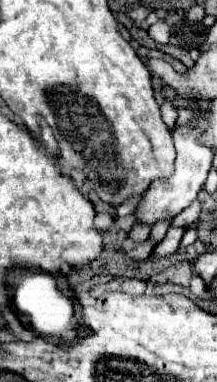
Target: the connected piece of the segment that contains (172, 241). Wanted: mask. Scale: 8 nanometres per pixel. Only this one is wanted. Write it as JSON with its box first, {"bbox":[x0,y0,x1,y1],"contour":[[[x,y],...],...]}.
{"bbox":[151,226,185,258],"contour":[[[171,226],[171,228],[167,230],[167,236],[153,248],[153,254],[151,254],[151,256],[165,258],[165,256],[175,254],[175,252],[179,250],[179,240],[181,240],[183,232],[185,232],[183,228],[175,228],[175,226]]]}

